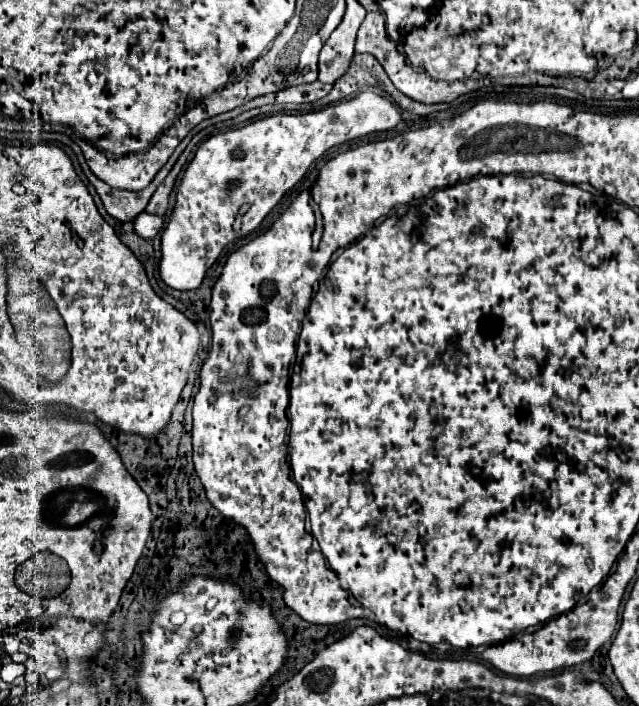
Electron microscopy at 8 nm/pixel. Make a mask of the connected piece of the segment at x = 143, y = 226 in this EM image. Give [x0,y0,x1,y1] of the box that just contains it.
[134,212,164,238]

